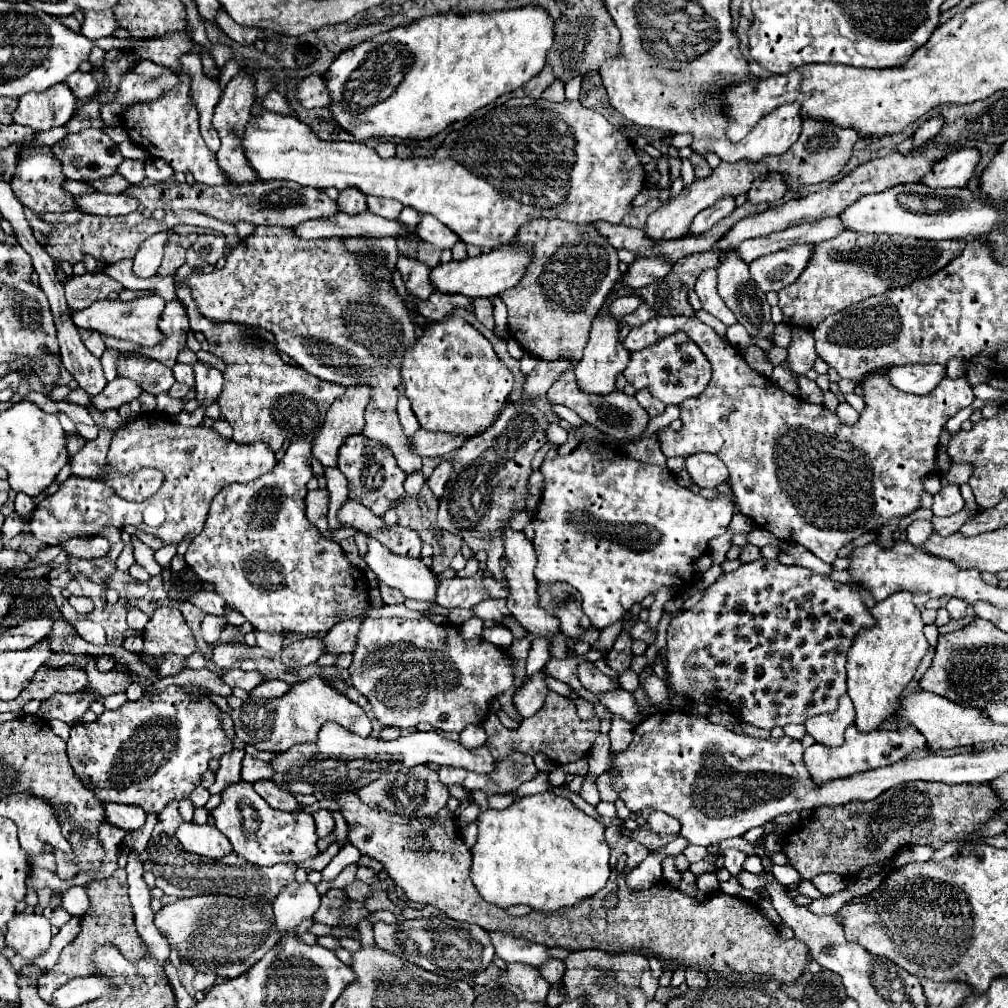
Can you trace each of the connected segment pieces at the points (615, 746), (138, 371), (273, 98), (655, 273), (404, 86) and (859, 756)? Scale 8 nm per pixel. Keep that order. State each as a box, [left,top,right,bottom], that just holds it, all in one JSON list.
[[608,716,633,752],[117,352,175,396],[262,90,295,116],[623,258,671,290],[323,6,553,142],[803,726,927,786]]

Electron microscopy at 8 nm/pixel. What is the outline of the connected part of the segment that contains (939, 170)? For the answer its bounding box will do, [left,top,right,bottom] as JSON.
[921,148,981,188]

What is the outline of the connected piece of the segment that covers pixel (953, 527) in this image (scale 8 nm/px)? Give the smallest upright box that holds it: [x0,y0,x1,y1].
[931,508,973,536]

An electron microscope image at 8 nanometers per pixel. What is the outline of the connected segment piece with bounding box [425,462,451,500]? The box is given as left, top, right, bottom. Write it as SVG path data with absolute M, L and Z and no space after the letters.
M441 462L441 464L435 468L435 472L427 478L425 484L427 484L429 490L435 494L437 500L443 496L443 490L445 490L445 484L447 484L449 476L451 476L451 462Z

